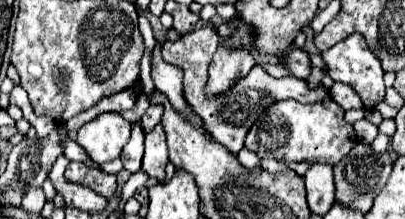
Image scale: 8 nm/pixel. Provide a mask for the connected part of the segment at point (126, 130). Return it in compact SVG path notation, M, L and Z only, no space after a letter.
M102 113L78 129L76 141L94 161L106 163L120 157L120 151L130 137L130 125L132 123L120 113Z

